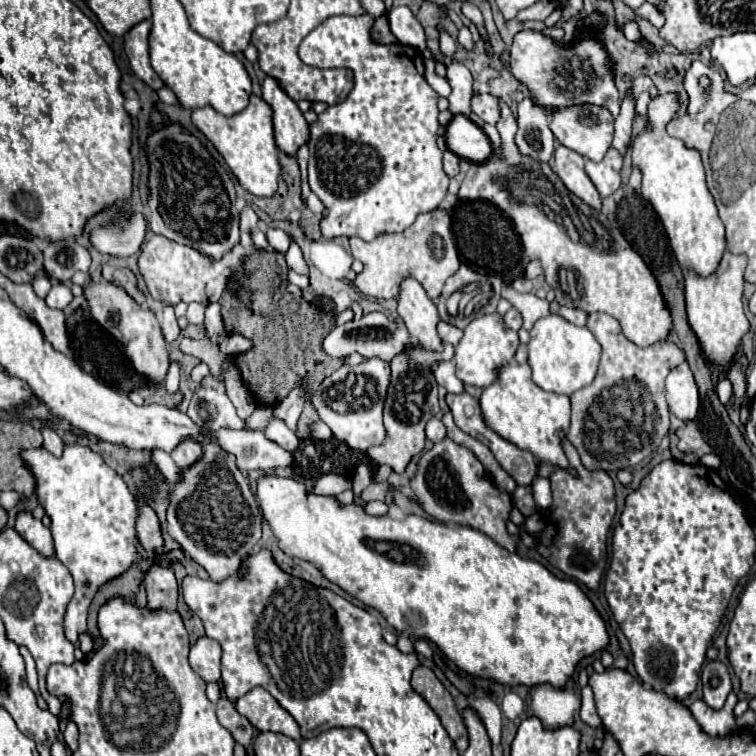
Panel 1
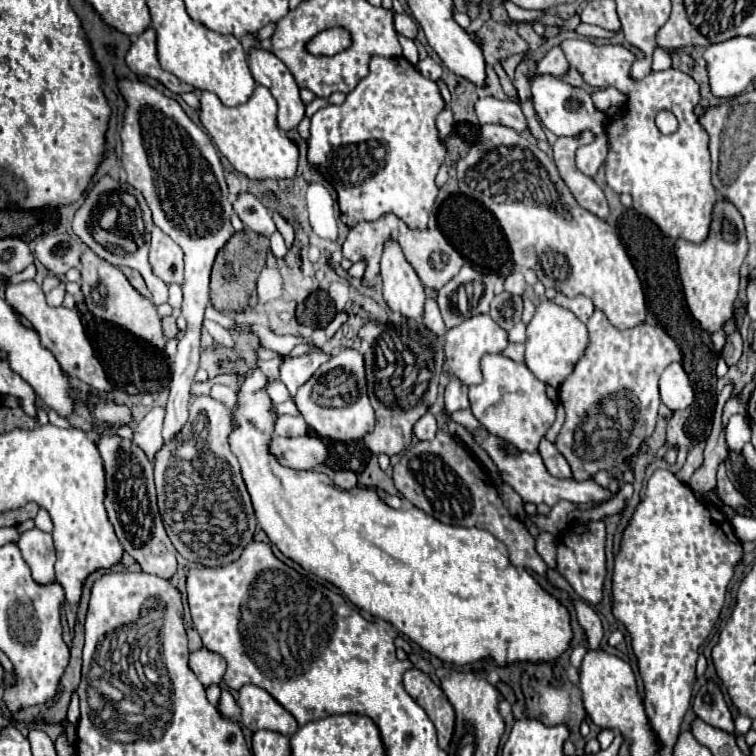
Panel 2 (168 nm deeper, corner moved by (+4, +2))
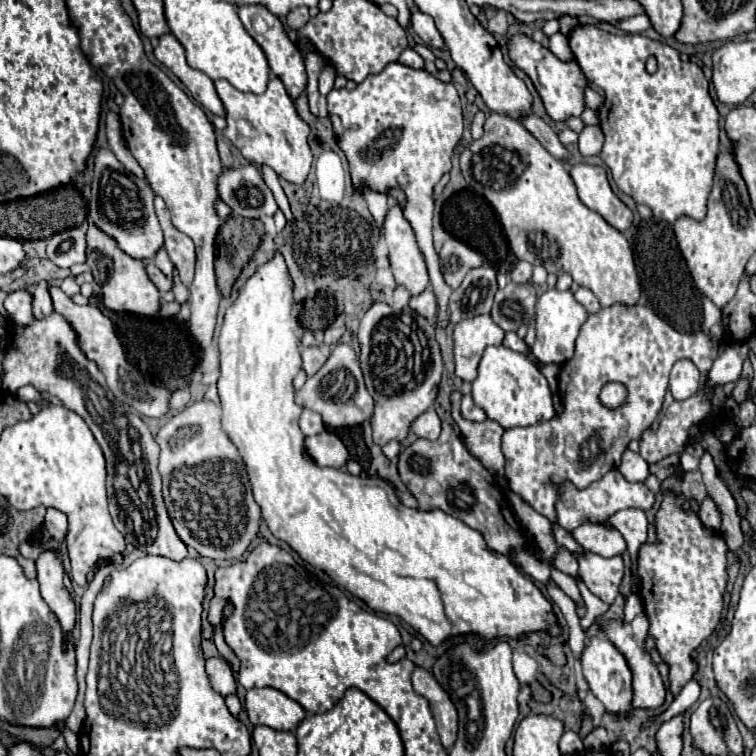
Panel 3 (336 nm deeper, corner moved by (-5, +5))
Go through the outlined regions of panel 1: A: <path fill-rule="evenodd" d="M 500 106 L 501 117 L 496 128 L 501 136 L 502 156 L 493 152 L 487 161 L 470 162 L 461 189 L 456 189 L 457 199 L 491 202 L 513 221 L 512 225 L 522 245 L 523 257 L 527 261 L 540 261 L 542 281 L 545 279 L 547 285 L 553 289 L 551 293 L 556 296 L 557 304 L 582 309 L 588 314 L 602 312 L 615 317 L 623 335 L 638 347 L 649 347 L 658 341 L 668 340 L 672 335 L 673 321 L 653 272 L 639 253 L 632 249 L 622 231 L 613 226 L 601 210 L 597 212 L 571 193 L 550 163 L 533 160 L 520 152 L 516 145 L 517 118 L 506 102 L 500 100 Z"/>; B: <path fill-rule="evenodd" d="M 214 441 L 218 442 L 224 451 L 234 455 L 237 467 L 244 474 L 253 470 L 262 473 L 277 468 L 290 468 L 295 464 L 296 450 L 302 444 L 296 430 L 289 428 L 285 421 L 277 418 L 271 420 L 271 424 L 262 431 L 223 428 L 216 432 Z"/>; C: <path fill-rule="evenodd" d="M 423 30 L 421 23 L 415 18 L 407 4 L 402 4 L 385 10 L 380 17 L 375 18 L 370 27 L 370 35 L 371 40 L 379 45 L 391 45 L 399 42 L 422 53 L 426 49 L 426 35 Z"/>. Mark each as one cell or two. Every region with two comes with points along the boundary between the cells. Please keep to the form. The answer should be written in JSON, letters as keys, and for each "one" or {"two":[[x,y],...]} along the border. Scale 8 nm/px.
{"A":"one","B":{"two":[[264,430],[264,434],[268,438],[283,448],[295,450]]},"C":{"two":[[387,10],[388,26],[398,41]]}}

